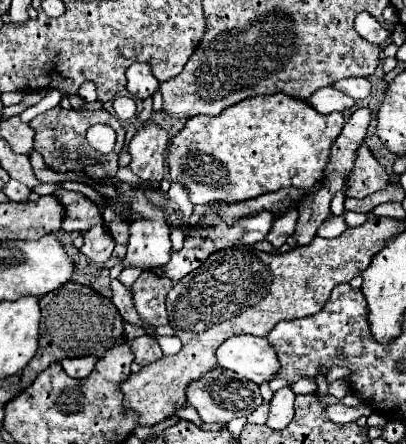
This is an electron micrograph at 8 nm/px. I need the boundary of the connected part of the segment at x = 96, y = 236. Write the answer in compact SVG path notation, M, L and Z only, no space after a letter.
M92 227L84 233L84 245L80 251L94 263L106 263L112 257L114 245L114 239L104 227Z

